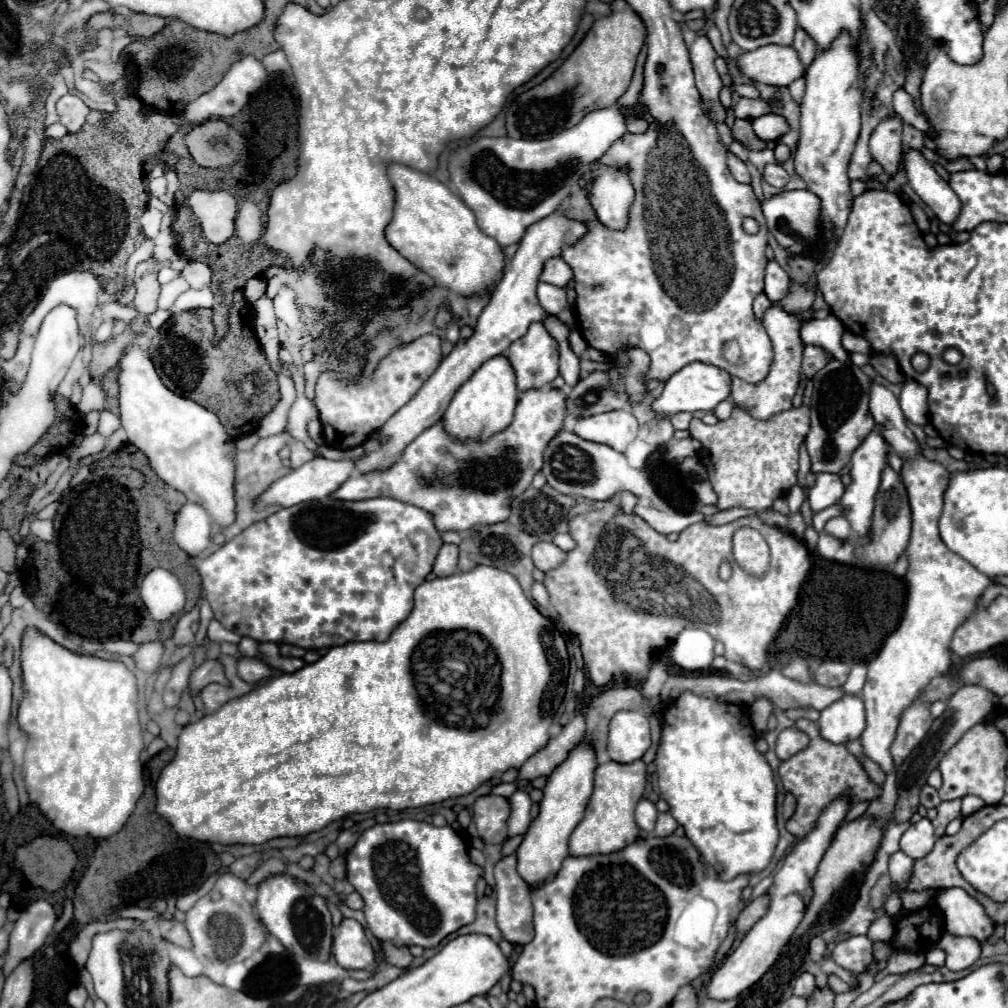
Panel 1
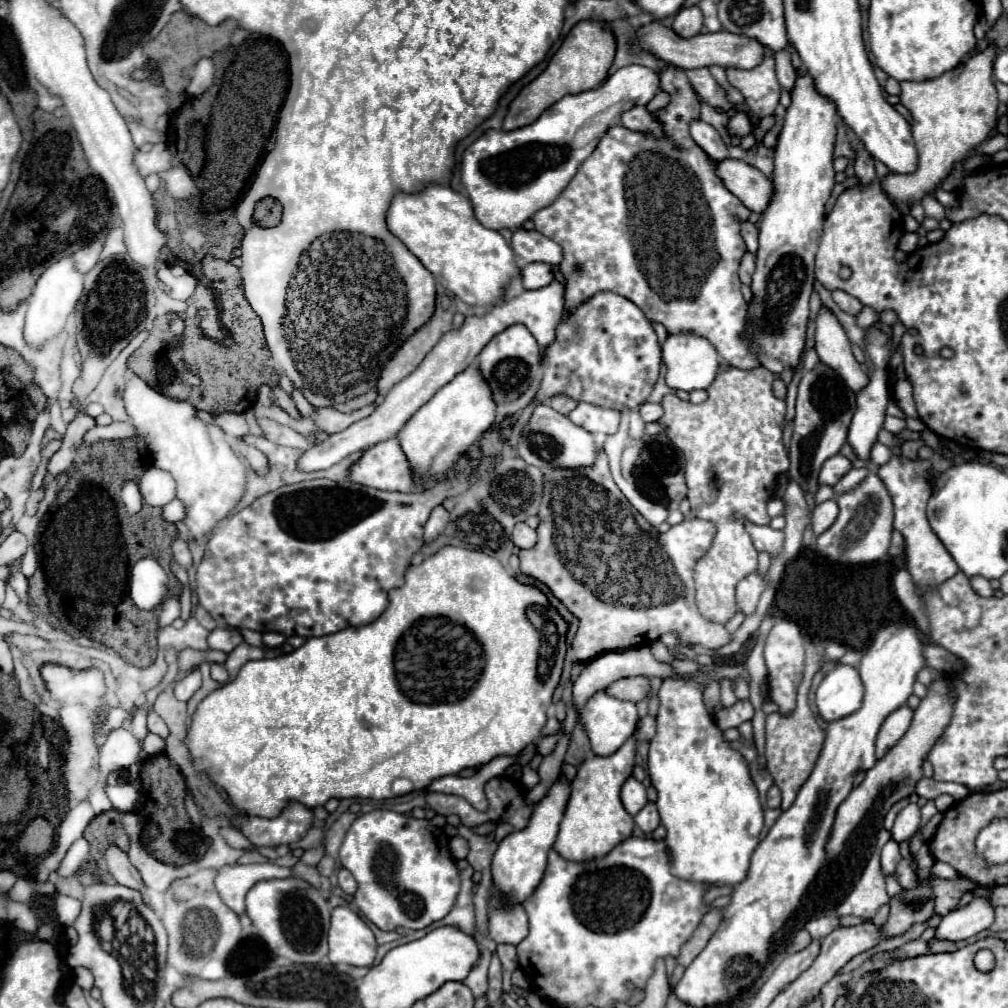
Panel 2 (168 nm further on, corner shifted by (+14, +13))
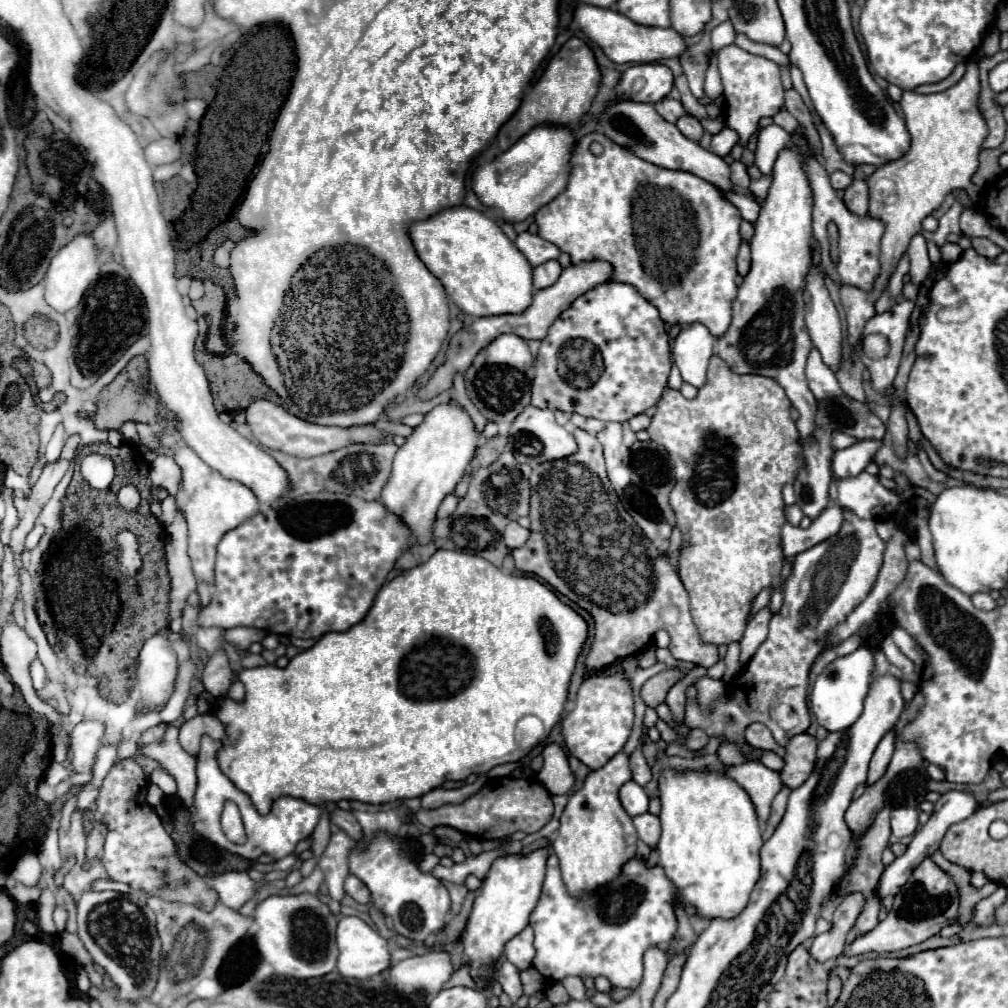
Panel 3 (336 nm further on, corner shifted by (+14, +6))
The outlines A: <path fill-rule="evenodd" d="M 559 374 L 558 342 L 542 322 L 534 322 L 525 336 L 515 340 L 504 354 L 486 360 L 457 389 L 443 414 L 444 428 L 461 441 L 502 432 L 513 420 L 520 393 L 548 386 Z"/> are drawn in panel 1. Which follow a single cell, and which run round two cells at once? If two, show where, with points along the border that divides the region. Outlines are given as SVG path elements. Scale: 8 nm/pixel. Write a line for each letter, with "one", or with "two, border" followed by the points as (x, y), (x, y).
A: two, border (504, 354), (514, 371), (516, 389), (519, 393)

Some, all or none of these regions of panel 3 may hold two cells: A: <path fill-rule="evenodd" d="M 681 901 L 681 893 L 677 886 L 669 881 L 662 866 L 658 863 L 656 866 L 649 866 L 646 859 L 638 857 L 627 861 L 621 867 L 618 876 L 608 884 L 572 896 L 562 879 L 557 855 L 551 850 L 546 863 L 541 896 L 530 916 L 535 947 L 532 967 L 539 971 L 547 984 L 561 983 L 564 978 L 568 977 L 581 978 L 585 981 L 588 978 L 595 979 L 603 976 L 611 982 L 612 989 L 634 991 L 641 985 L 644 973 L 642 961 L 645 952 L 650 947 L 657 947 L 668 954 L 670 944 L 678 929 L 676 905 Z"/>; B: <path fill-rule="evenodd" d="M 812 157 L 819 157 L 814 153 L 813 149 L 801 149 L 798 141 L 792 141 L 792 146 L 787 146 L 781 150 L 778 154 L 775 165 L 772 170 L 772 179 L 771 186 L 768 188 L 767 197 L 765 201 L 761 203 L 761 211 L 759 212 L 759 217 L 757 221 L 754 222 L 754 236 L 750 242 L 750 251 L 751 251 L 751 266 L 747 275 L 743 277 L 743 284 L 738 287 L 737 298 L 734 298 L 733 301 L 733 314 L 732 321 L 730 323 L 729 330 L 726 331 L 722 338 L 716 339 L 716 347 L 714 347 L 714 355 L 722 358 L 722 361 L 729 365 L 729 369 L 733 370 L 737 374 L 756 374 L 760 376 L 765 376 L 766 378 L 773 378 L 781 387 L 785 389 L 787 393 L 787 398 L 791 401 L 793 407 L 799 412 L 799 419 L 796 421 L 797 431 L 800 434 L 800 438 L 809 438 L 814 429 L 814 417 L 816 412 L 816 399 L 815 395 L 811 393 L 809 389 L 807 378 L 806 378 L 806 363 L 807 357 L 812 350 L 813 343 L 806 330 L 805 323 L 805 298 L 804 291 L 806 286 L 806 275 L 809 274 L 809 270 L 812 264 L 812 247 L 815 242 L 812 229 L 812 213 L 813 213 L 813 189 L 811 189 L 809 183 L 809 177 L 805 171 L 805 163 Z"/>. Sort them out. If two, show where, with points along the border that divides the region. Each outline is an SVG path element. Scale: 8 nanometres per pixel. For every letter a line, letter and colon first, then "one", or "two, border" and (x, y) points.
A: one
B: one

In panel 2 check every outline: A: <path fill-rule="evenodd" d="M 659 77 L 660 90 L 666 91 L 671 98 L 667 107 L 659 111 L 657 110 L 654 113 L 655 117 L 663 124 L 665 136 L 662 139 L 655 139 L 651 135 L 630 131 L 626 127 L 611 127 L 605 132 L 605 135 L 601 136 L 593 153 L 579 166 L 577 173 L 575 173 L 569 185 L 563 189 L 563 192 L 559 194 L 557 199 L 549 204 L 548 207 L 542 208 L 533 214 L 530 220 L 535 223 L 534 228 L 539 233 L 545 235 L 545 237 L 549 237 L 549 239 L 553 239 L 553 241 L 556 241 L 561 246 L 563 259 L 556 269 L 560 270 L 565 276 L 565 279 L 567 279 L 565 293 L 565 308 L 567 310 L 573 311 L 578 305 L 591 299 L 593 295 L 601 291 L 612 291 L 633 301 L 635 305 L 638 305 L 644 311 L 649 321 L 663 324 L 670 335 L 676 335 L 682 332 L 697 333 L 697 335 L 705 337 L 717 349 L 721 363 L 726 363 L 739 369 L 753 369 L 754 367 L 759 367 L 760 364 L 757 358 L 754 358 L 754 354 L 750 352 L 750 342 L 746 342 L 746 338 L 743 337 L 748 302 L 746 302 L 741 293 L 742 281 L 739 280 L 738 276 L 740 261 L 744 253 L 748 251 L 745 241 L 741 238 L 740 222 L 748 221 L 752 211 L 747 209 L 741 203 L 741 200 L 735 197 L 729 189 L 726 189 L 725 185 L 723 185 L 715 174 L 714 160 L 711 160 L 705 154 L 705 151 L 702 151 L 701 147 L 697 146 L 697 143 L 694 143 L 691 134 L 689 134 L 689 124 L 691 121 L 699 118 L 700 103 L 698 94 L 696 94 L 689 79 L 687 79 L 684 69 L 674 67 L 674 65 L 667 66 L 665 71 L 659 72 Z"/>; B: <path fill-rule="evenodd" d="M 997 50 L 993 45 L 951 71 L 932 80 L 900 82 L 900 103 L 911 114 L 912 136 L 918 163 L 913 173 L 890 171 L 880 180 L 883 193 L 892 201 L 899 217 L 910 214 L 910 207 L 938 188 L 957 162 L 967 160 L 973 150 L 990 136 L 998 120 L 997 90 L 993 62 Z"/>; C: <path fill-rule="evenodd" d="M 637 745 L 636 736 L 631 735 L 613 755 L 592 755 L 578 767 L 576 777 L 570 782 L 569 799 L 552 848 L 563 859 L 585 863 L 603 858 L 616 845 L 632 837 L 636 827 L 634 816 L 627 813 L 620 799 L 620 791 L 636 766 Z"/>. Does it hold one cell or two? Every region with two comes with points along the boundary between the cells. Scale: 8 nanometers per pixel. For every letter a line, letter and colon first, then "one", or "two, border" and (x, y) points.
A: one
B: one
C: one

